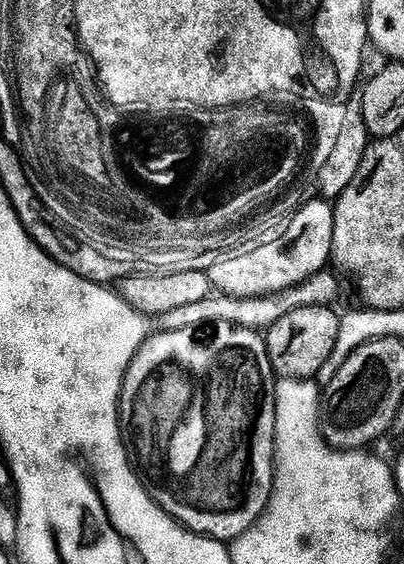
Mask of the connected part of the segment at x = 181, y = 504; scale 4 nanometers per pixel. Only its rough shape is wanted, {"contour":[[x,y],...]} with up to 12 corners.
{"contour":[[254,328],[161,331],[127,401],[211,381],[155,485],[126,445],[183,528],[234,543],[275,491],[277,374]]}

